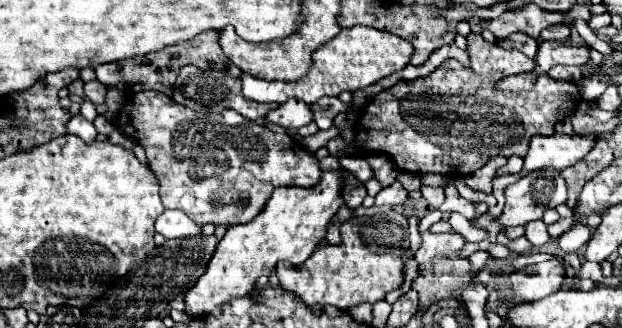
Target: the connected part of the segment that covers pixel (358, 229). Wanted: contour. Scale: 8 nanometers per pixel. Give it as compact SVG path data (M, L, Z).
M359 217L349 219L343 223L343 243L339 247L333 245L319 245L313 255L303 265L289 265L289 263L277 263L277 277L281 281L281 287L287 291L293 291L305 305L333 305L337 309L351 309L361 303L377 303L385 297L387 291L393 291L403 285L403 261L401 253L403 247L399 247L399 241L407 241L409 231L405 225L395 221L377 221L373 217Z

